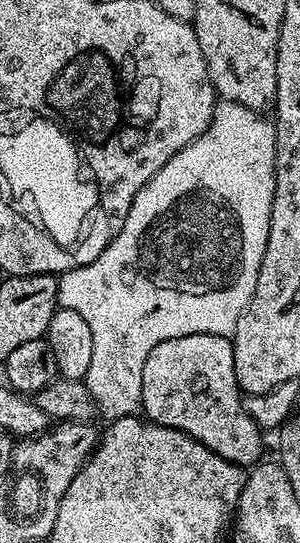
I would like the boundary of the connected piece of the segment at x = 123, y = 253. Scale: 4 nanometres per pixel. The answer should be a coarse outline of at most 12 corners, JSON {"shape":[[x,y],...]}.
{"shape":[[220,99],[62,273],[100,413],[149,350],[234,337],[269,242],[275,126]]}

